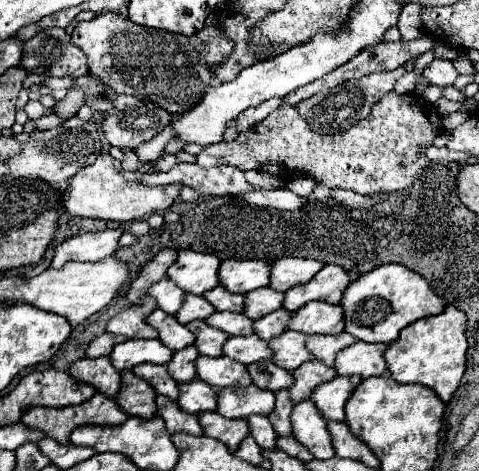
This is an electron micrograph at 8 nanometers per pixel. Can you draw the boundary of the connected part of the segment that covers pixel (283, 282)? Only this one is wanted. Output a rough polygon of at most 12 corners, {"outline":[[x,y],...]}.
{"outline":[[281,257],[271,265],[269,287],[287,291],[307,283],[323,265]]}

